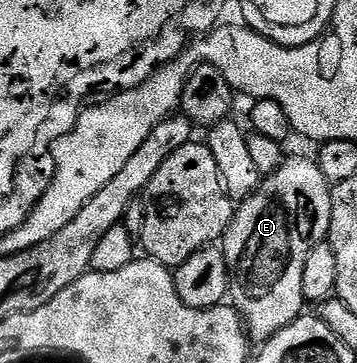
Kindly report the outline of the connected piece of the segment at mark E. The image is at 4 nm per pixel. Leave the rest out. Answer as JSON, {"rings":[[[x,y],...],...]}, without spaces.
{"rings":[[[290,156],[276,173],[270,173],[262,180],[253,196],[245,198],[234,208],[229,230],[221,238],[219,248],[225,254],[225,262],[232,274],[229,282],[231,304],[241,314],[241,320],[254,342],[268,341],[306,312],[303,266],[307,263],[307,255],[311,255],[311,247],[322,244],[329,236],[332,202],[331,183],[316,160]]]}

